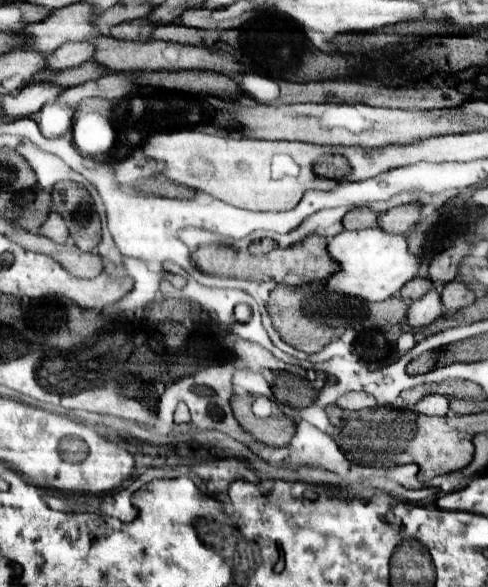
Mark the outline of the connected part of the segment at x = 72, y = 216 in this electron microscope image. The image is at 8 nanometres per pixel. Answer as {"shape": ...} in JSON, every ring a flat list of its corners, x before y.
{"shape":[[59,182,53,188,53,210,59,212,69,228,73,242,81,250,95,250,101,240,101,220,85,186]]}

